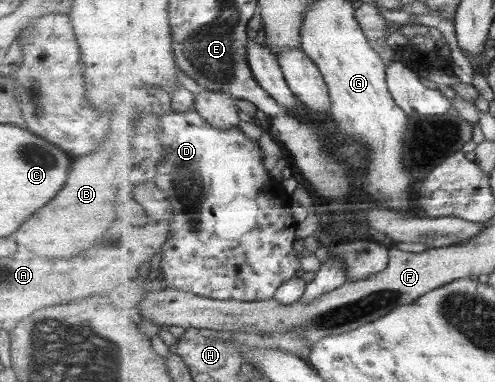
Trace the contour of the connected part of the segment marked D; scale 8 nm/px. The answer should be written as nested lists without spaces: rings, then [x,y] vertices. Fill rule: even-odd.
[[[195,107],[188,113],[170,112],[160,117],[161,142],[165,147],[158,164],[155,182],[173,201],[175,216],[170,240],[163,245],[156,274],[164,277],[170,288],[219,300],[266,301],[275,299],[278,288],[302,272],[300,255],[294,249],[297,221],[290,196],[283,193],[262,164],[262,147],[239,128],[228,131],[214,128]]]

